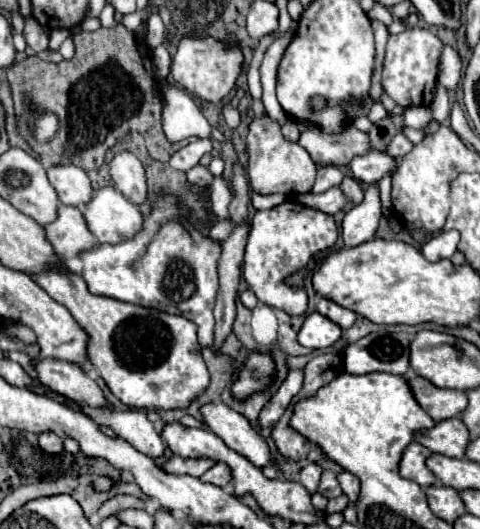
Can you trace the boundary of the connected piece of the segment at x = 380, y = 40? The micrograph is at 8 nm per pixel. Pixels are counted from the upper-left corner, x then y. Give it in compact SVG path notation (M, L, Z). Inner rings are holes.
M371 21L373 31L375 31L375 47L377 47L377 57L375 57L375 71L373 73L381 73L383 67L383 57L385 57L385 45L389 39L389 31L383 23L379 21Z

